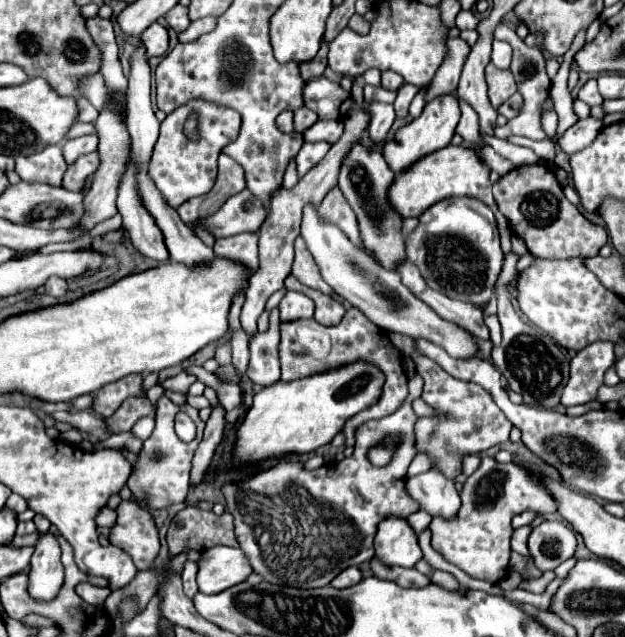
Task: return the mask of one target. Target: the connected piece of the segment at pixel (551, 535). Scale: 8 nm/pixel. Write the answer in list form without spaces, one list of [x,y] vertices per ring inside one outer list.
[[[543,521],[529,535],[529,551],[539,571],[555,569],[573,557],[577,547],[575,531],[561,521]]]

